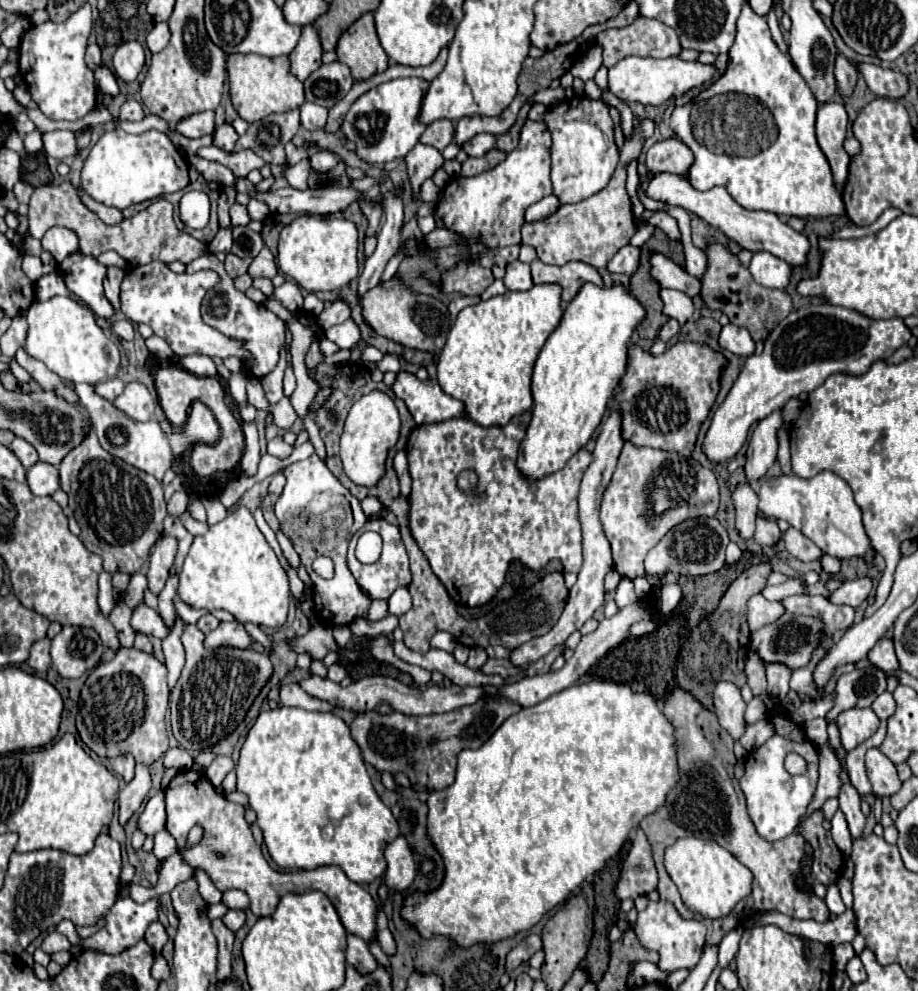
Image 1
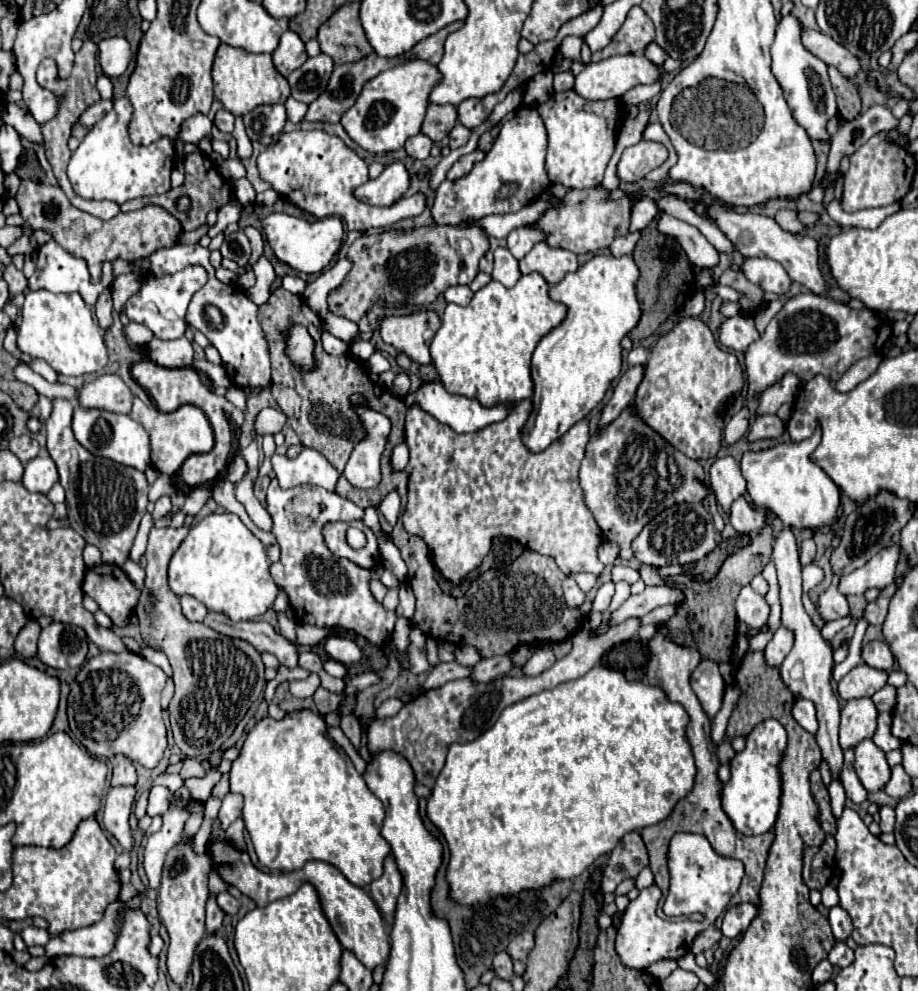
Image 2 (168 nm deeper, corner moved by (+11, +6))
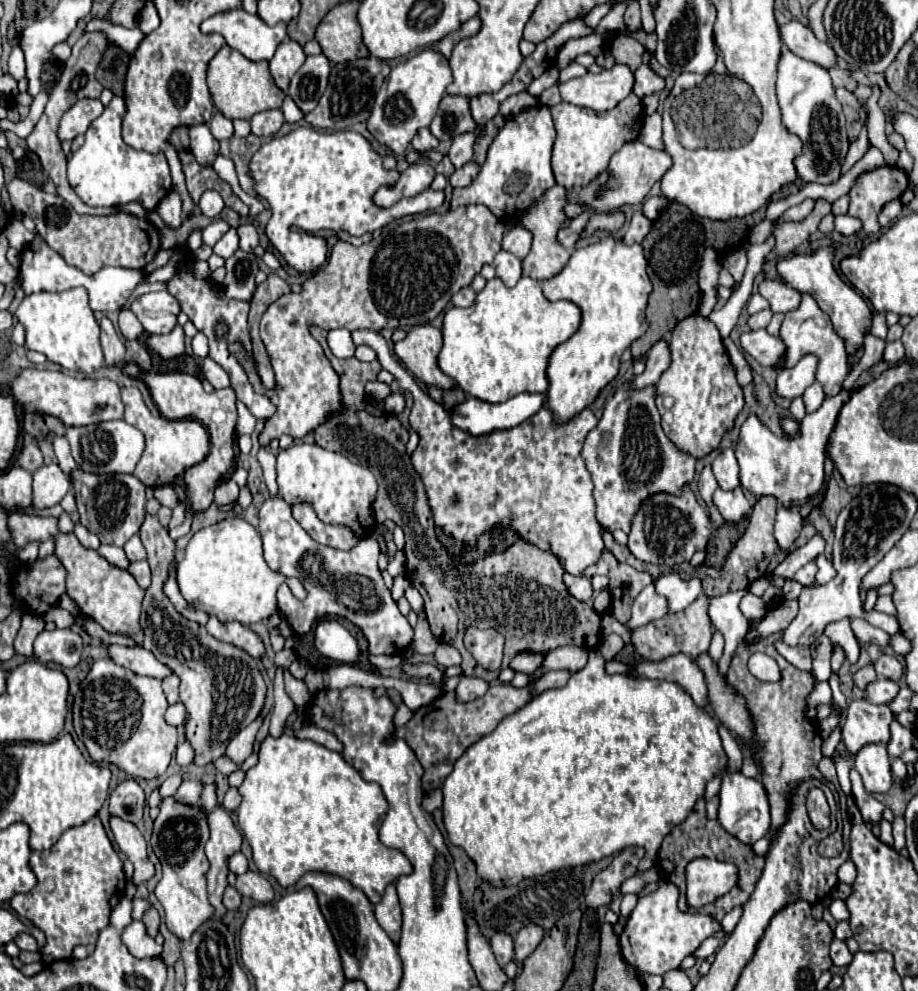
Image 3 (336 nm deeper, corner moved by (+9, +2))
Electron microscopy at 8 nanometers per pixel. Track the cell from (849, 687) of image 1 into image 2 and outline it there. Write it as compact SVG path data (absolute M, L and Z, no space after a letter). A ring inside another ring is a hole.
M865 663L851 669L841 681L839 681L839 695L843 699L859 699L859 697L871 697L875 691L879 691L887 681L887 673L873 669Z

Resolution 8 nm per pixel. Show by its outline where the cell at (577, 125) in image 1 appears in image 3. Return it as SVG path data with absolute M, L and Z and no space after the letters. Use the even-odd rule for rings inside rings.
M635 93L623 99L615 109L603 113L577 107L565 101L555 105L551 113L557 129L557 139L553 145L553 173L555 173L555 181L567 189L583 187L595 175L605 171L611 155L619 151L625 143L637 139L645 117L643 103Z

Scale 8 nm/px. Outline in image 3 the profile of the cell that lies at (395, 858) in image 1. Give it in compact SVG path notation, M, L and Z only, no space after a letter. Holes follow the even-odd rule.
M389 885L381 903L375 905L375 917L393 943L399 943L401 937L401 907L397 899L395 885Z

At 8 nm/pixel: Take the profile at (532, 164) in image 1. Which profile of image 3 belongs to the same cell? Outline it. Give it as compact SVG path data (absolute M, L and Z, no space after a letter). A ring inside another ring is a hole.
M533 107L517 117L509 119L503 129L493 139L487 159L481 165L475 181L465 189L455 189L451 199L451 209L469 203L487 205L495 217L499 219L519 219L533 199L541 197L549 187L555 185L555 177L551 171L551 149L555 141L555 127L551 119L549 107Z

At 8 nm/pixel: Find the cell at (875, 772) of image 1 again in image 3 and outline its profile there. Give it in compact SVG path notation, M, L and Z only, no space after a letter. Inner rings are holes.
M879 743L865 745L855 755L855 769L859 771L863 785L869 793L887 793L889 787L893 785L891 765L885 745Z

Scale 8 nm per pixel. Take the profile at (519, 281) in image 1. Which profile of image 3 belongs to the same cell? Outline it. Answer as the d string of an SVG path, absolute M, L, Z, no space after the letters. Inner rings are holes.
M499 251L495 255L493 267L497 269L497 277L507 285L513 287L519 279L521 279L521 259L517 259L515 255L511 255L509 251Z

